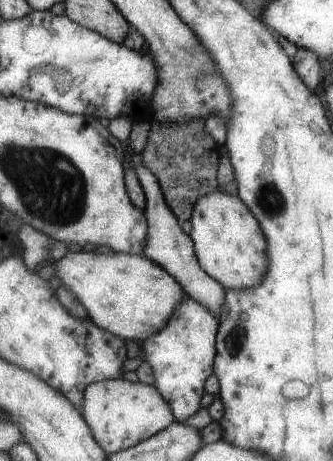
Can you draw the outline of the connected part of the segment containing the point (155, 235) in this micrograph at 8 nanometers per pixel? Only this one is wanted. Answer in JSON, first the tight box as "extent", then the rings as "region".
{"extent":[130,152,226,317],"region":[[[134,152],[130,161],[134,165],[146,197],[144,213],[148,218],[149,231],[143,255],[168,270],[185,287],[186,294],[190,298],[207,307],[214,317],[219,317],[222,305],[224,305],[224,297],[226,297],[224,288],[200,267],[192,238],[184,233],[181,223],[168,207],[156,175],[142,163],[142,154]]]}

